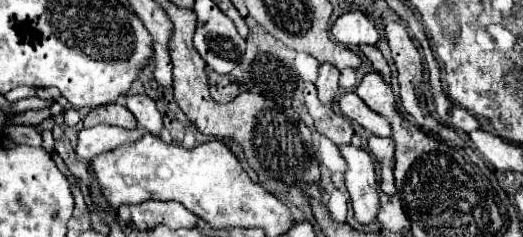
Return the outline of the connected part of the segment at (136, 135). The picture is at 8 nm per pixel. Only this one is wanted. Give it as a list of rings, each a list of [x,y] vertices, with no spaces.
[[[94,126],[94,128],[84,128],[78,134],[78,146],[76,154],[84,162],[92,162],[96,156],[104,152],[112,152],[124,144],[138,142],[142,138],[142,130],[130,130],[126,132],[124,128],[114,128],[114,126]]]

